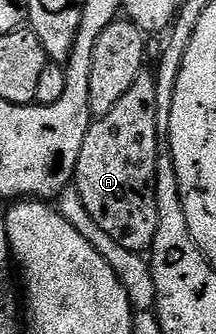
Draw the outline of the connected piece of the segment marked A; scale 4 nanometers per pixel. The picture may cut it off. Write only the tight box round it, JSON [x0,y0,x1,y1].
[73,72,158,254]

